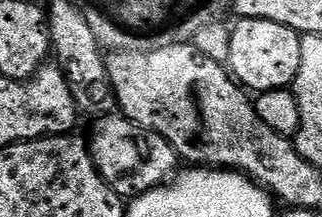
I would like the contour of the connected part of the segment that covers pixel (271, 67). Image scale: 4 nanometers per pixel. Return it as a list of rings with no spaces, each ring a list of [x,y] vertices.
[[[261,18],[235,21],[230,30],[228,68],[232,76],[246,89],[255,93],[288,88],[300,71],[302,36],[288,26]]]

